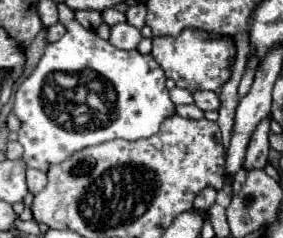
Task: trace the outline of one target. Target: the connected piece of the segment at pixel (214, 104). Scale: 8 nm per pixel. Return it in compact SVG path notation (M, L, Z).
M195 90L193 100L195 100L195 106L199 106L201 110L219 110L219 96L215 92Z

